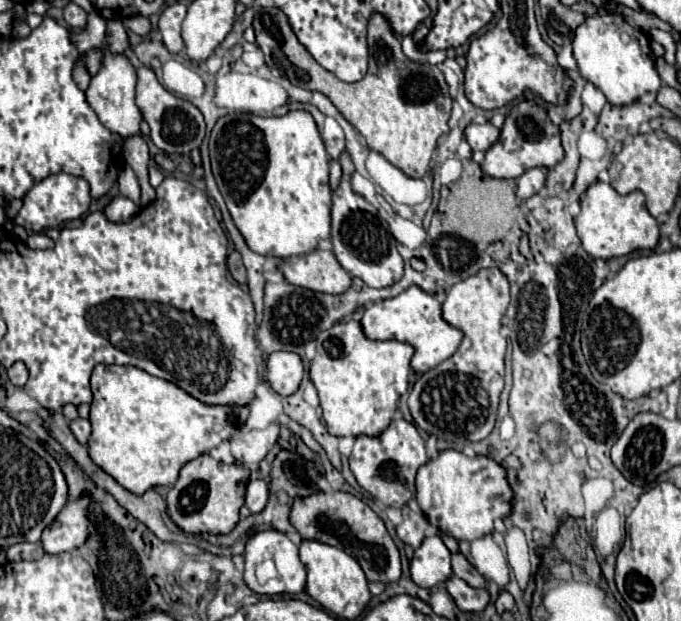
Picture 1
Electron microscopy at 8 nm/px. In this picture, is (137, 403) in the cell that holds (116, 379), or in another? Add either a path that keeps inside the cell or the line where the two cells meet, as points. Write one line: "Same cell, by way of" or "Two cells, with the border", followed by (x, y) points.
Same cell, by way of (126, 396)

